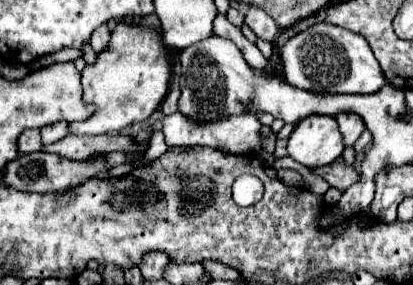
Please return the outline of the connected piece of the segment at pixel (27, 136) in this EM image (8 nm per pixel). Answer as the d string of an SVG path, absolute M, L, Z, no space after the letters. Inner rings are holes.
M27 129L27 131L23 131L19 141L17 141L19 155L27 155L27 153L33 153L33 151L39 151L39 149L41 149L39 129Z

